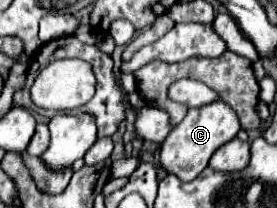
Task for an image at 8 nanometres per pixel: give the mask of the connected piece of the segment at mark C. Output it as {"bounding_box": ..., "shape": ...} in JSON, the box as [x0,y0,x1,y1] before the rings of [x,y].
{"bounding_box":[159,101,241,181],"shape":[[[215,101],[209,105],[197,107],[197,109],[189,109],[185,119],[161,143],[161,155],[159,155],[161,167],[165,169],[165,173],[177,175],[181,181],[191,181],[207,167],[211,155],[223,143],[231,141],[239,129],[241,127],[239,127],[239,121],[237,121],[233,109],[223,101]]]}

